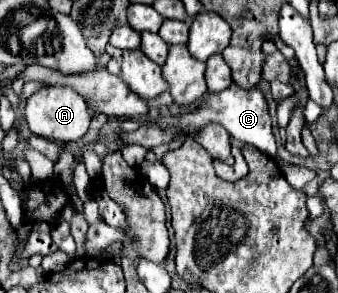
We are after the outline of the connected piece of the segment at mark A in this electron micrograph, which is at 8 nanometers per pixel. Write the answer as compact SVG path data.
M49 86L49 88L37 90L29 98L29 102L25 104L25 120L27 120L29 130L37 136L43 136L43 138L49 138L55 142L75 142L89 130L91 112L89 112L85 100L75 90Z

